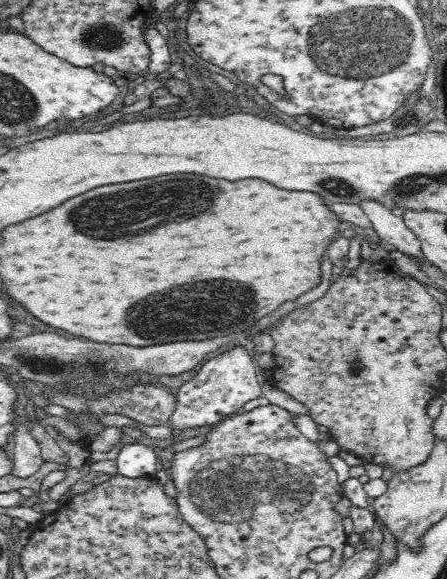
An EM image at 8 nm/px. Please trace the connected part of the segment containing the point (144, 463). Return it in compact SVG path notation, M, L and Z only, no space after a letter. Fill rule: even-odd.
M128 443L118 451L116 457L118 474L133 477L153 477L160 462L156 453L143 443Z

